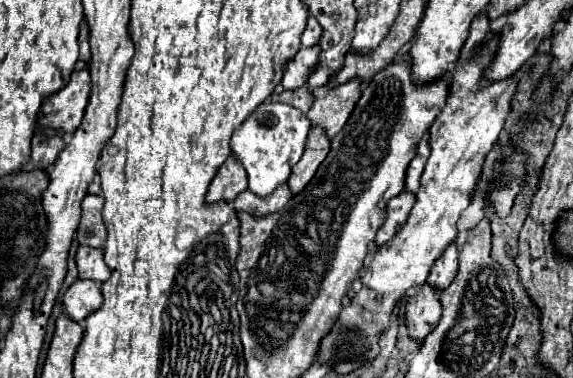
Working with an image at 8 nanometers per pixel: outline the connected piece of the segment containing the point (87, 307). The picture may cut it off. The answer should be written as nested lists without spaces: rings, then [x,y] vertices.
[[[76,280],[64,294],[64,310],[66,314],[82,322],[90,312],[96,312],[102,306],[102,294],[100,284],[92,280]]]

